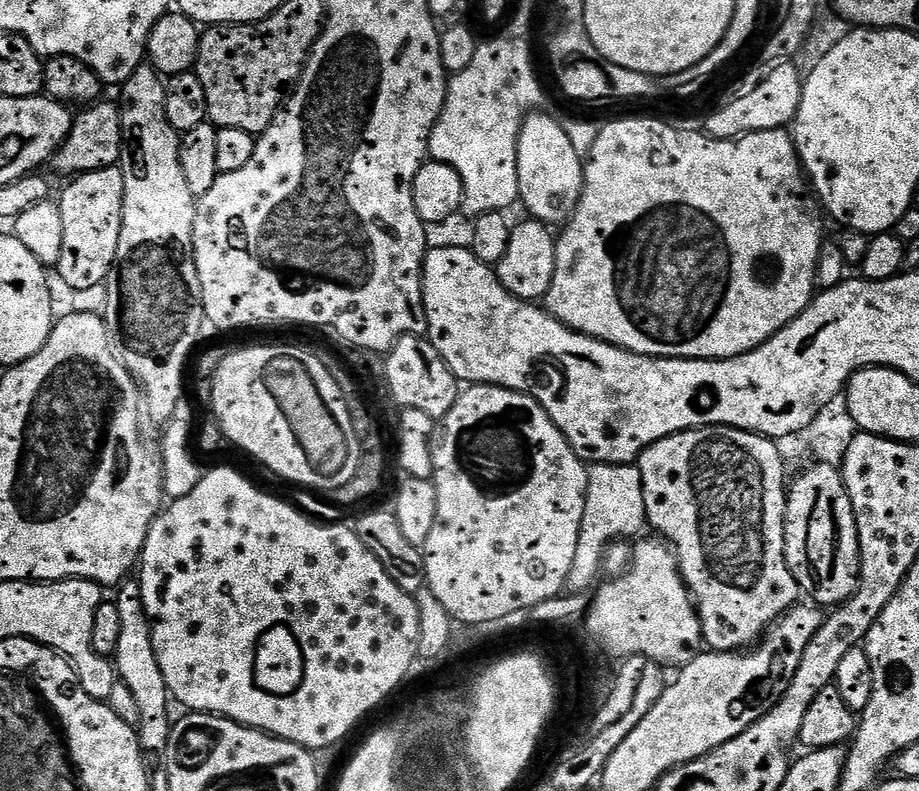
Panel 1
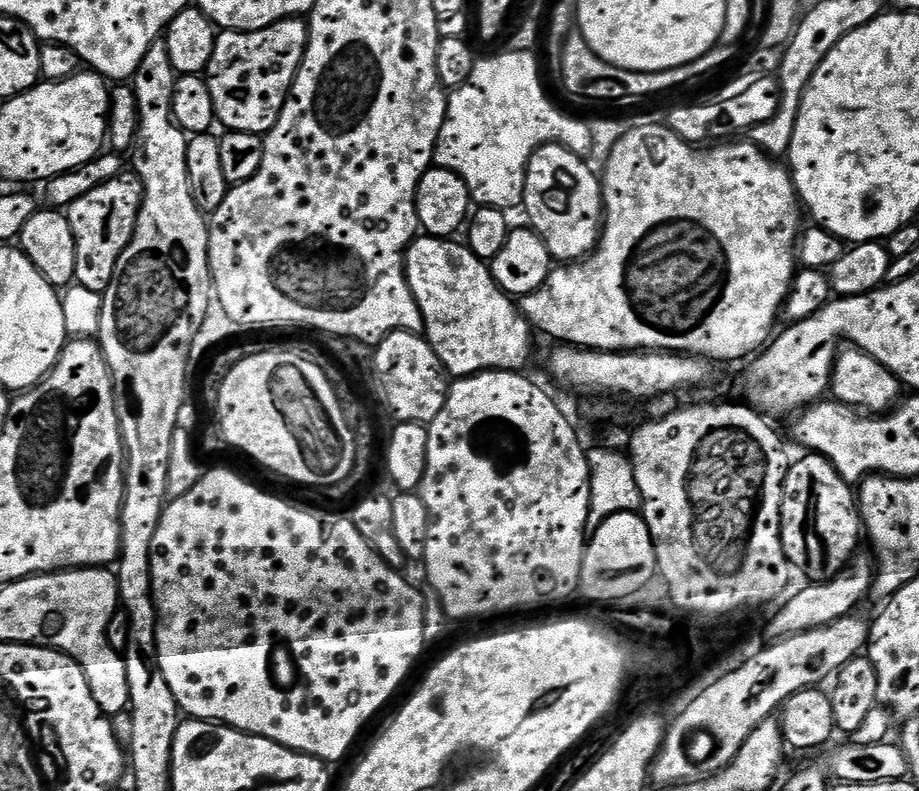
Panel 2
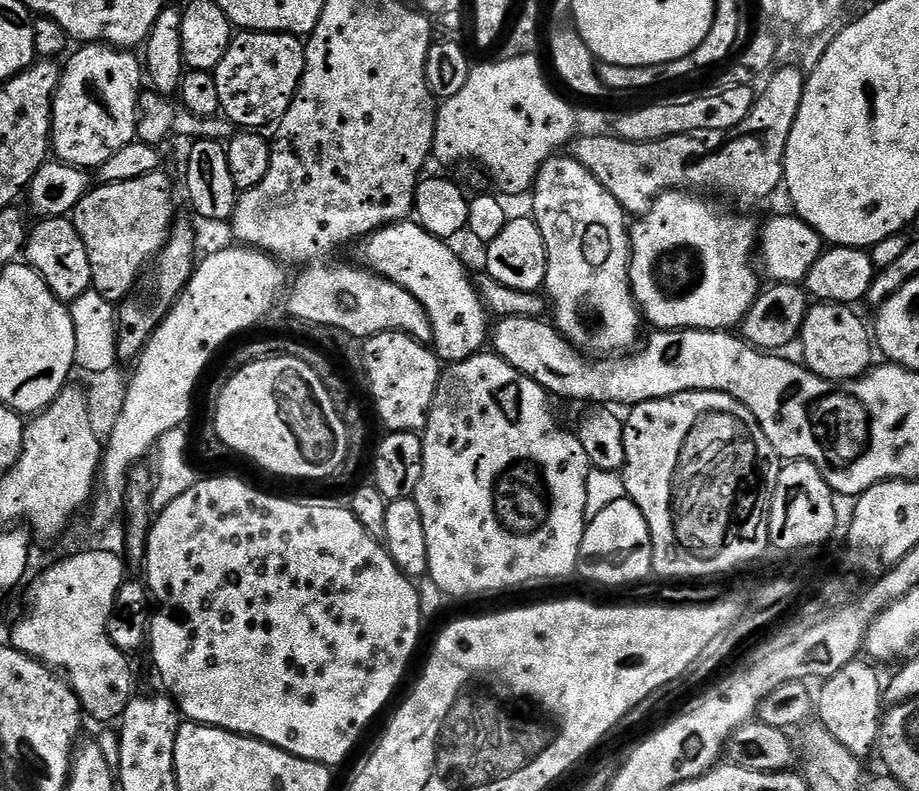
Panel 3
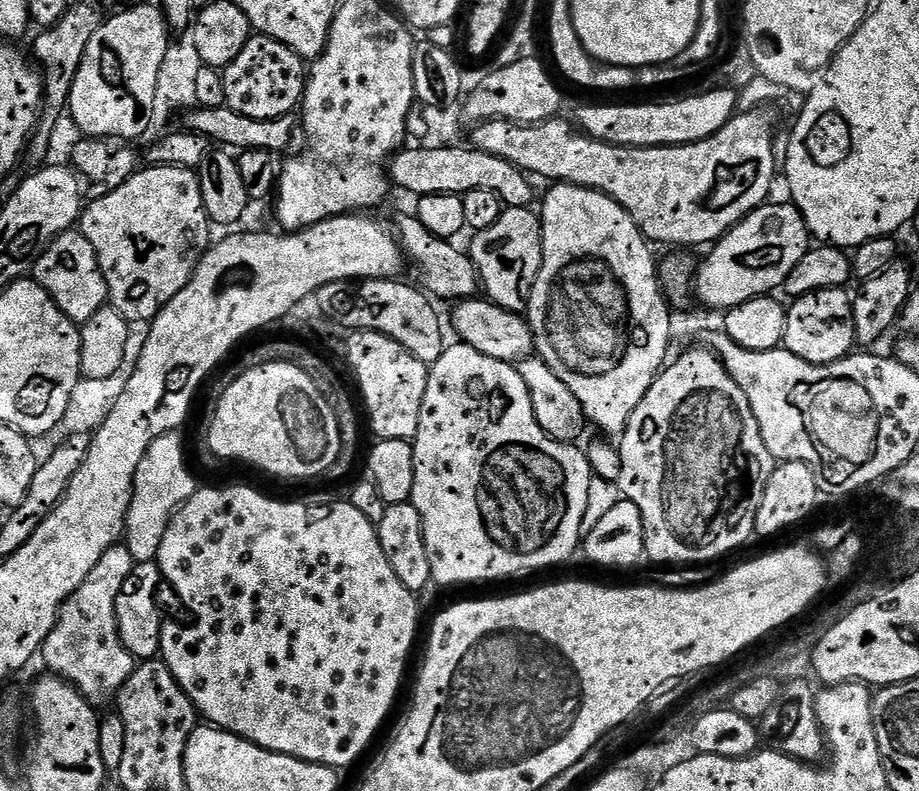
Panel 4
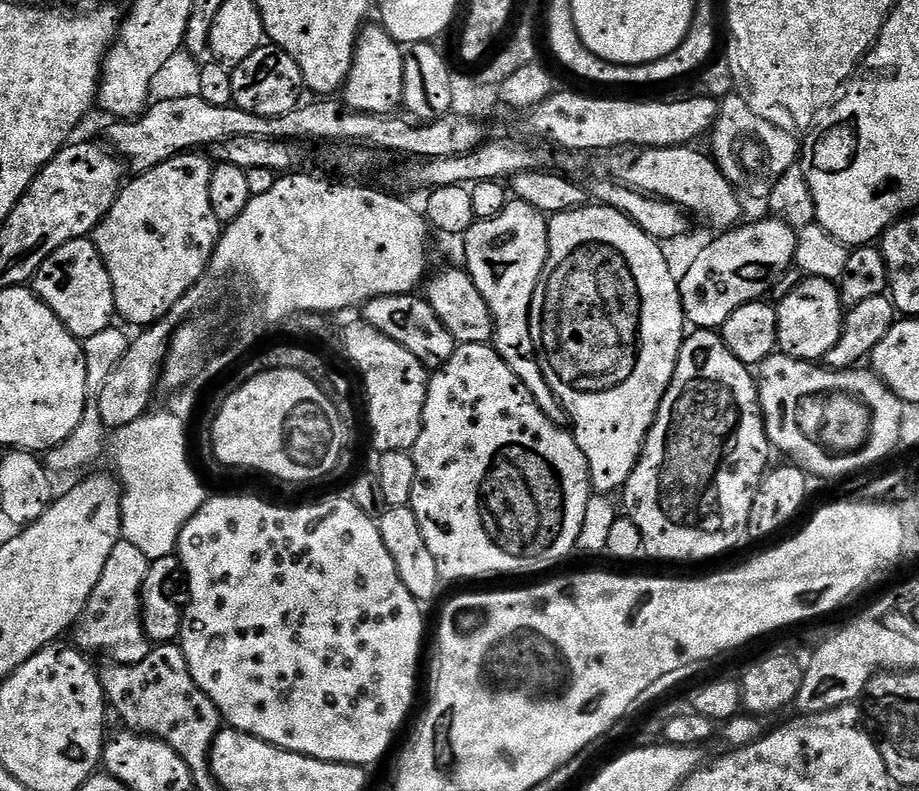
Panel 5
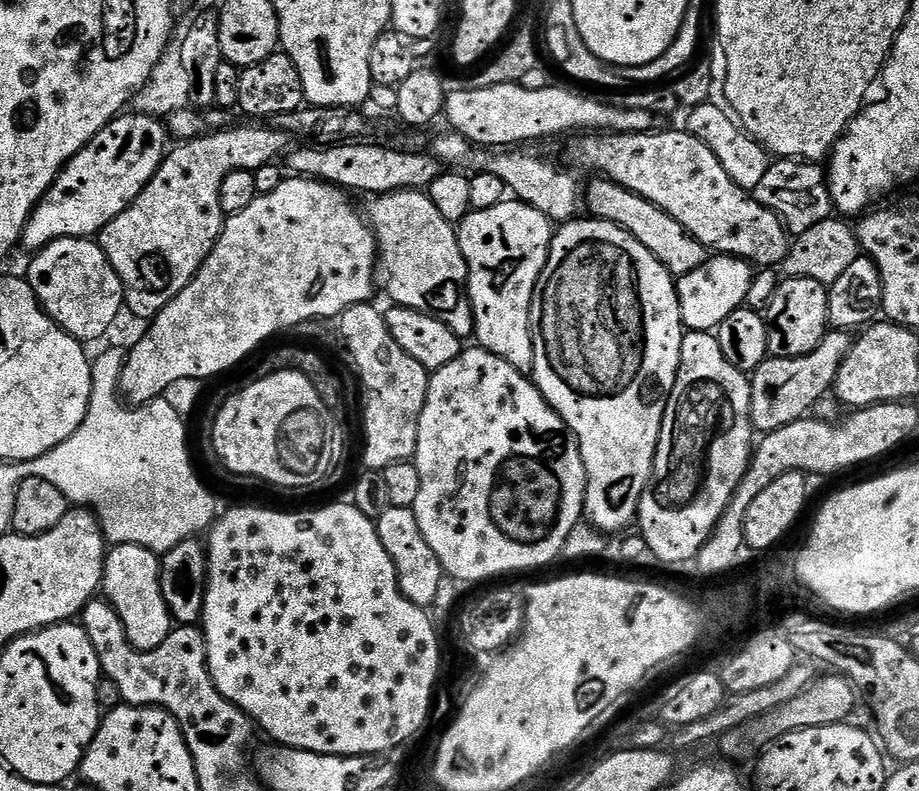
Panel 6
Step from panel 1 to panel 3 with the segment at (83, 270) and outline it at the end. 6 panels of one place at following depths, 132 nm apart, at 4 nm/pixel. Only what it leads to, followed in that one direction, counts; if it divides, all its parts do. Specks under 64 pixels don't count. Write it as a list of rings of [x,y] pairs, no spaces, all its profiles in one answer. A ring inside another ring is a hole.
[[[158,171],[154,174],[146,174],[142,178],[134,178],[130,182],[100,184],[89,190],[82,198],[82,202],[78,202],[78,206],[72,211],[70,219],[86,246],[86,254],[90,260],[92,288],[98,294],[102,294],[102,298],[113,302],[125,300],[128,293],[136,287],[136,281],[140,279],[146,265],[168,239],[174,223],[172,180],[164,175],[163,171]]]

